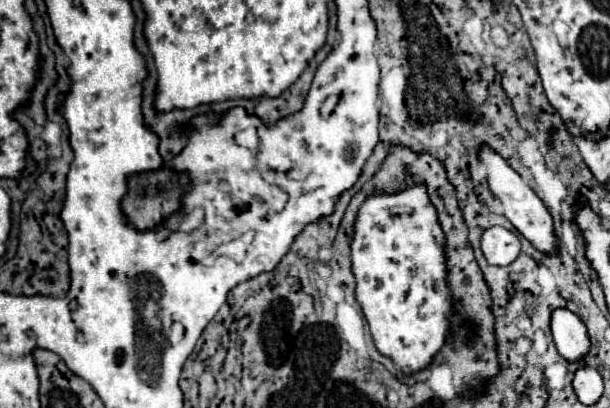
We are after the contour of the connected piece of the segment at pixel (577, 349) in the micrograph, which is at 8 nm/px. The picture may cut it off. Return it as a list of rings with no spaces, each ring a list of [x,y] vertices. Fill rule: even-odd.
[[[568,309],[552,313],[552,337],[558,353],[570,363],[578,363],[590,353],[586,325]]]

